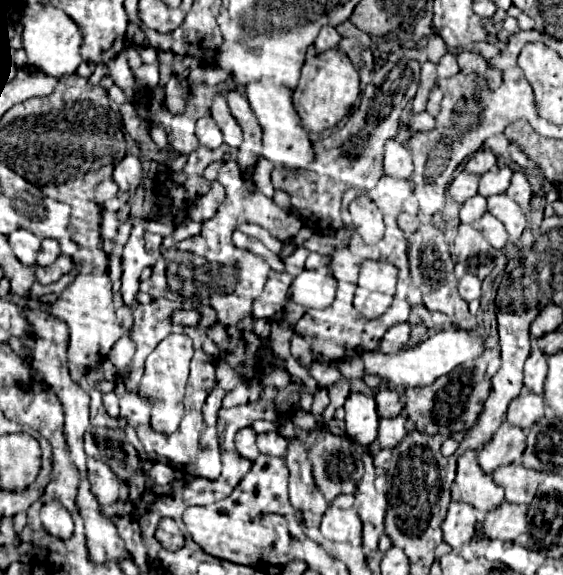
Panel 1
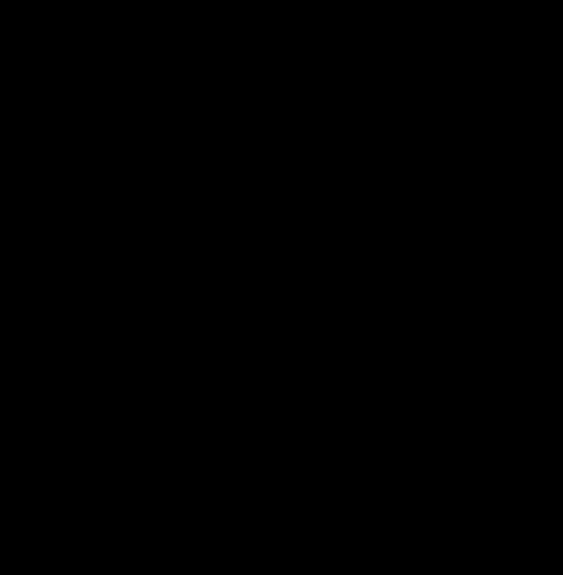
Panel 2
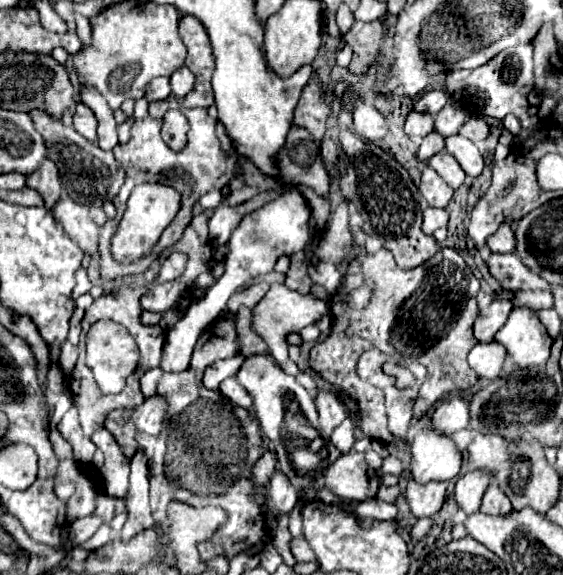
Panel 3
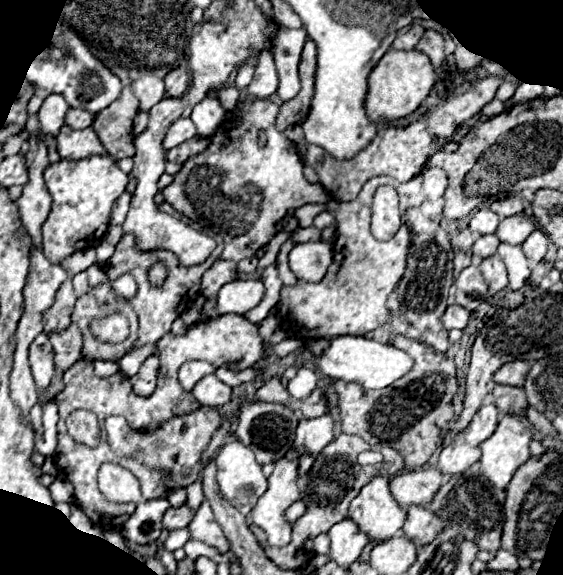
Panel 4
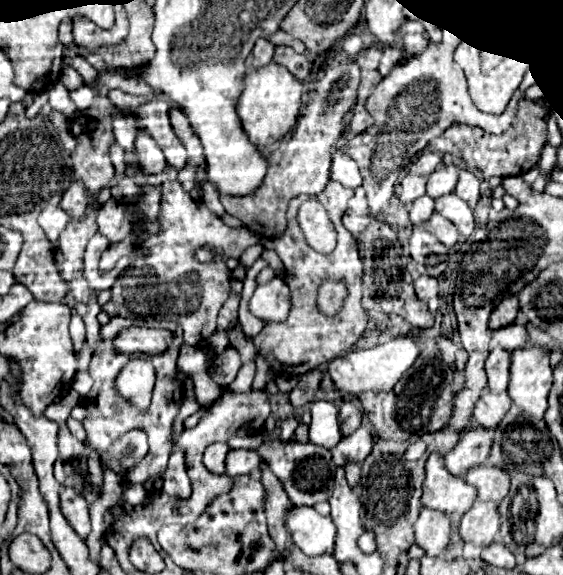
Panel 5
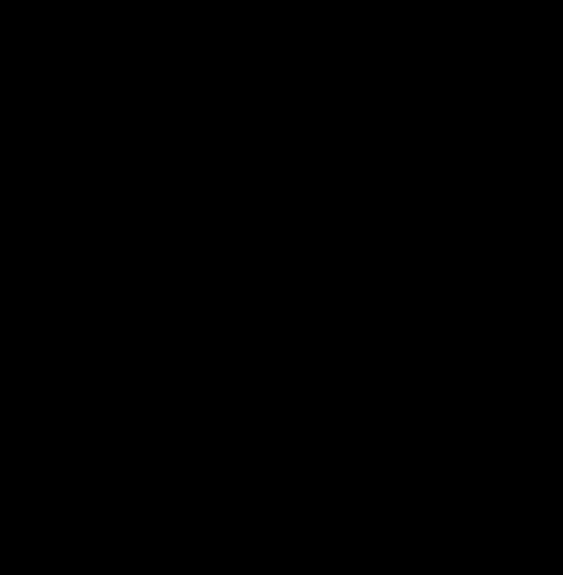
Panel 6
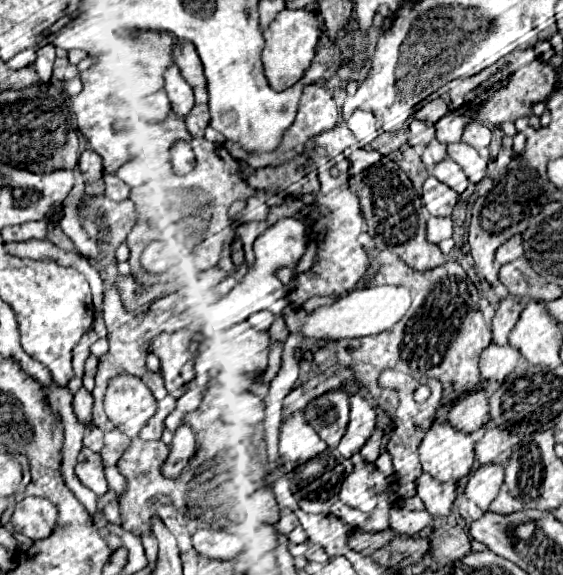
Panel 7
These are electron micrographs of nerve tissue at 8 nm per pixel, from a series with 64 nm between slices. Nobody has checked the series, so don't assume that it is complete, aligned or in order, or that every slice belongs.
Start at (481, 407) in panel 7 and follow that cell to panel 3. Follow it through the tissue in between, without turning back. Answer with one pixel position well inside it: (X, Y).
(450, 416)

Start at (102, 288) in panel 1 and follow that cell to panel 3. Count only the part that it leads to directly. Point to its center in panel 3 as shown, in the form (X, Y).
(36, 261)

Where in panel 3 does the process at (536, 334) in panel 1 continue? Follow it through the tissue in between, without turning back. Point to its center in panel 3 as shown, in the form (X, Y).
(504, 242)

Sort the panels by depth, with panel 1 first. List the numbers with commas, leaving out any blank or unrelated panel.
1, 5, 4, 7, 3

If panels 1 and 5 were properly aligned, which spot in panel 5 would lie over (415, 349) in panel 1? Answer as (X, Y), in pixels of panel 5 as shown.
(377, 352)

